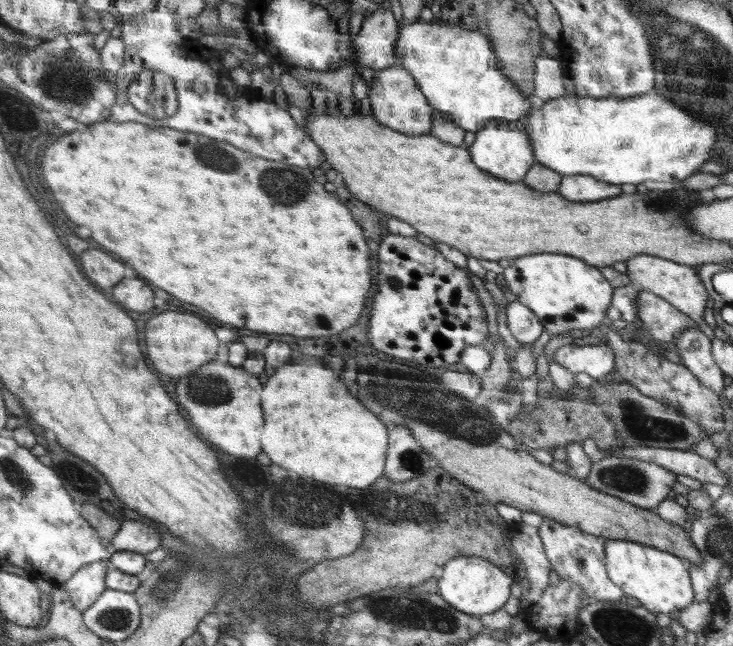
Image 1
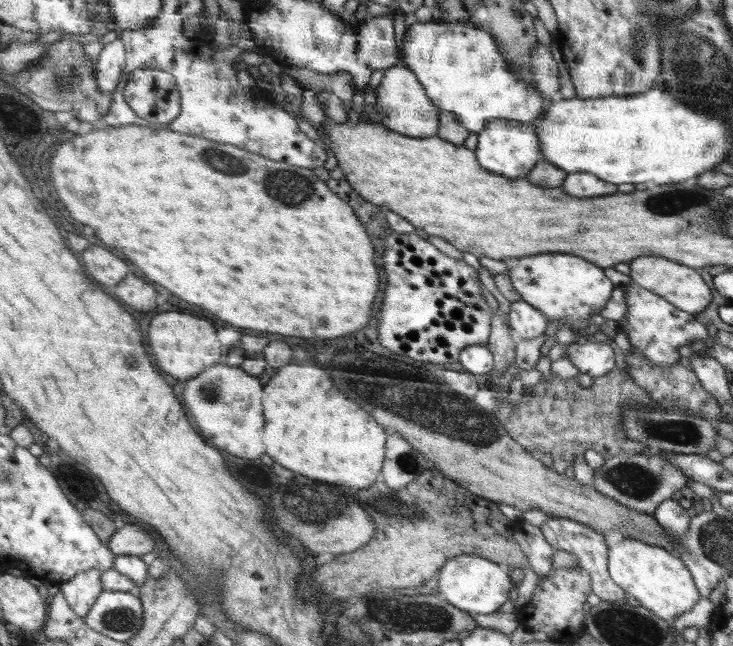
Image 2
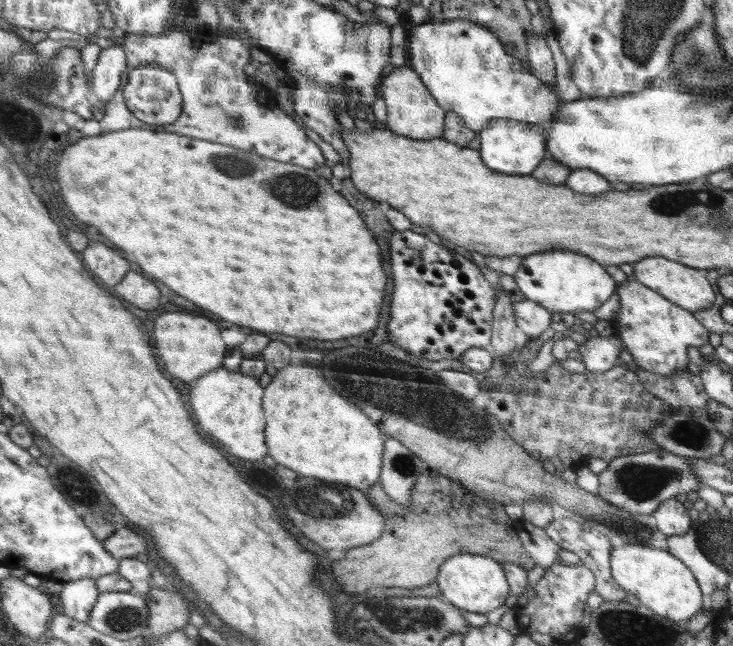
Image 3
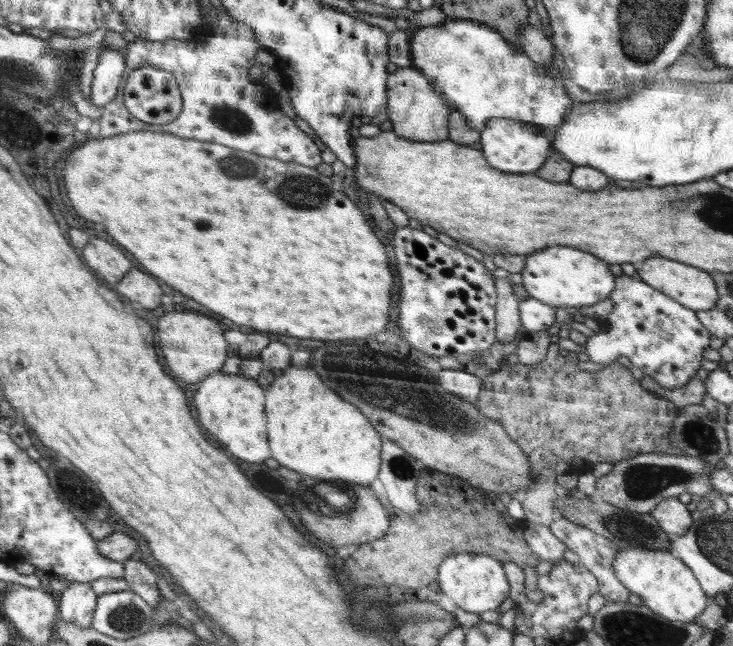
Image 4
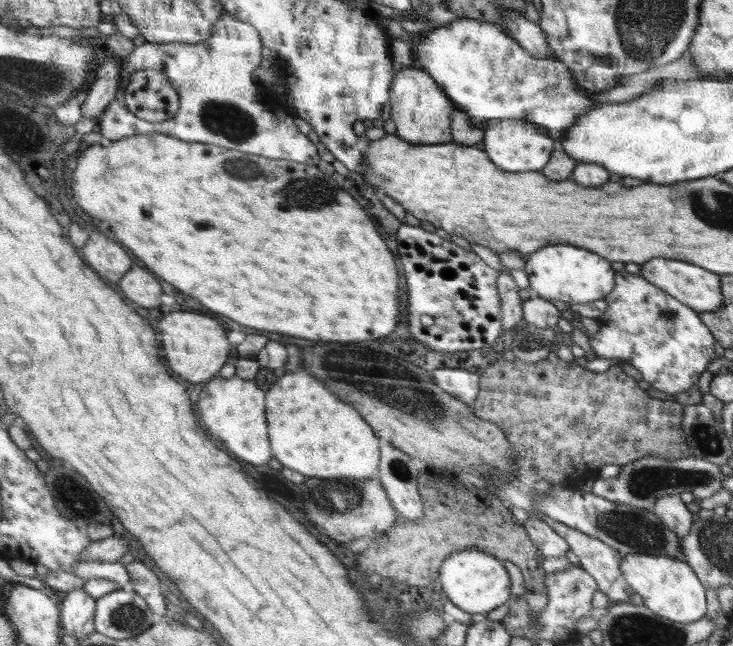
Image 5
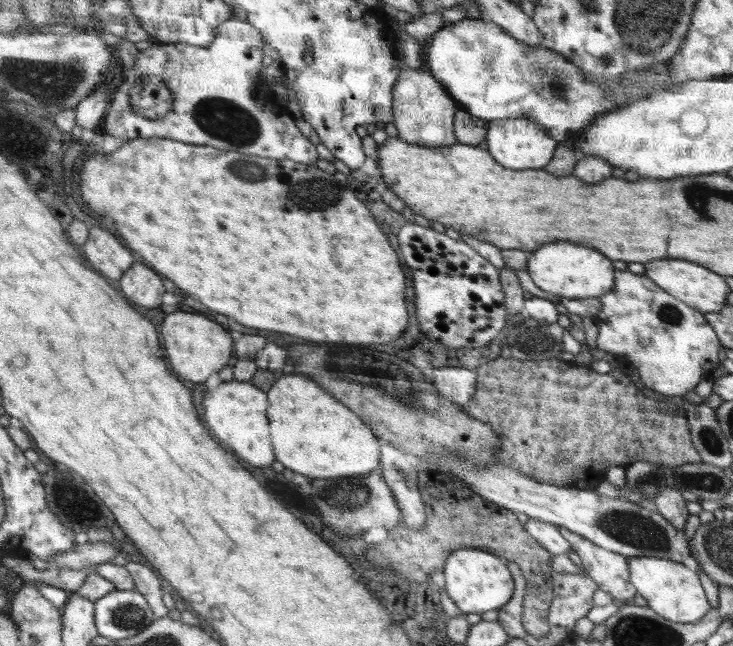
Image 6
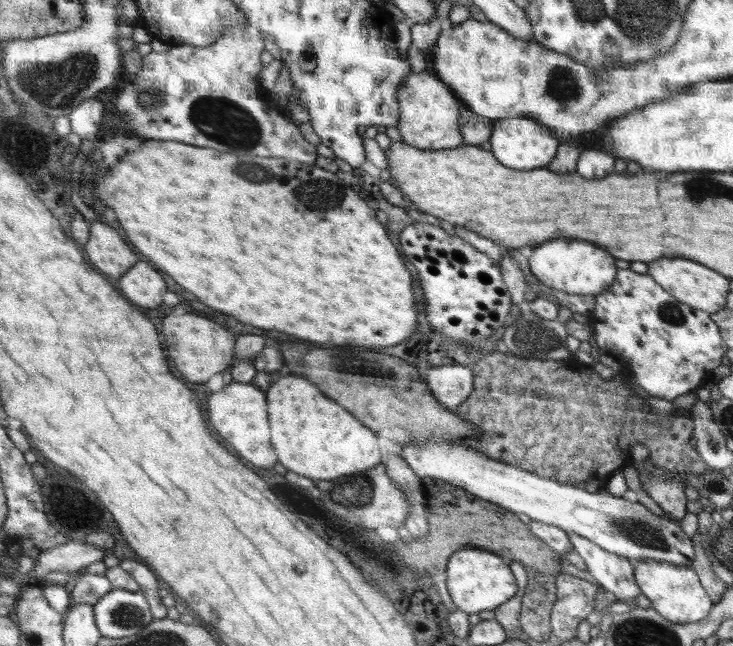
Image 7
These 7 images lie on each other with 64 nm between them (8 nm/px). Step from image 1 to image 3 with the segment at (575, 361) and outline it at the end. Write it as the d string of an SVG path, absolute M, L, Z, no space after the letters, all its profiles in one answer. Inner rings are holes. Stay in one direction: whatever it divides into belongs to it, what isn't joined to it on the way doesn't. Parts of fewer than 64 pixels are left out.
M633 277L620 282L615 292L620 301L618 316L610 325L596 331L591 339L574 351L574 355L581 359L585 370L588 372L610 370L622 348L628 348L633 356L633 362L644 370L666 378L671 377L676 371L686 371L686 364L689 362L686 348L688 346L700 348L708 342L710 332L704 325L696 320L691 311L684 310L678 303L664 298L659 291L644 286Z

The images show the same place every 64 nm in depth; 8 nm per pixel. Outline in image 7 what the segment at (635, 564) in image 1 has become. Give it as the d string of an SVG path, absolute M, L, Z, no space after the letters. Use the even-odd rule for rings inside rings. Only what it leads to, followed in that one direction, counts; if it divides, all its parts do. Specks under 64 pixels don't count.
M640 560L635 562L634 567L634 580L637 585L641 588L640 592L652 602L651 607L661 614L666 620L676 624L684 623L695 623L702 621L703 618L708 616L715 604L712 599L708 596L708 593L704 590L704 587L699 581L696 571L689 567L682 565L675 565L668 562L656 562L656 560Z

